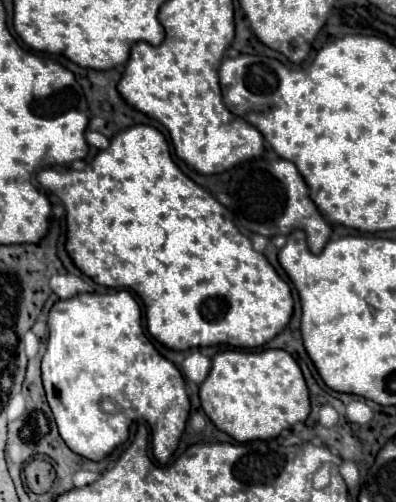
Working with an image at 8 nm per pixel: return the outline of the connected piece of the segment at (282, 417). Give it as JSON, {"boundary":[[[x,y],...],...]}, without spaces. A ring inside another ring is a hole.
{"boundary":[[[227,349],[212,358],[212,370],[200,386],[200,402],[208,418],[222,432],[230,434],[238,442],[276,438],[282,430],[292,428],[296,422],[304,422],[310,414],[310,396],[298,362],[282,349],[239,350]]]}

